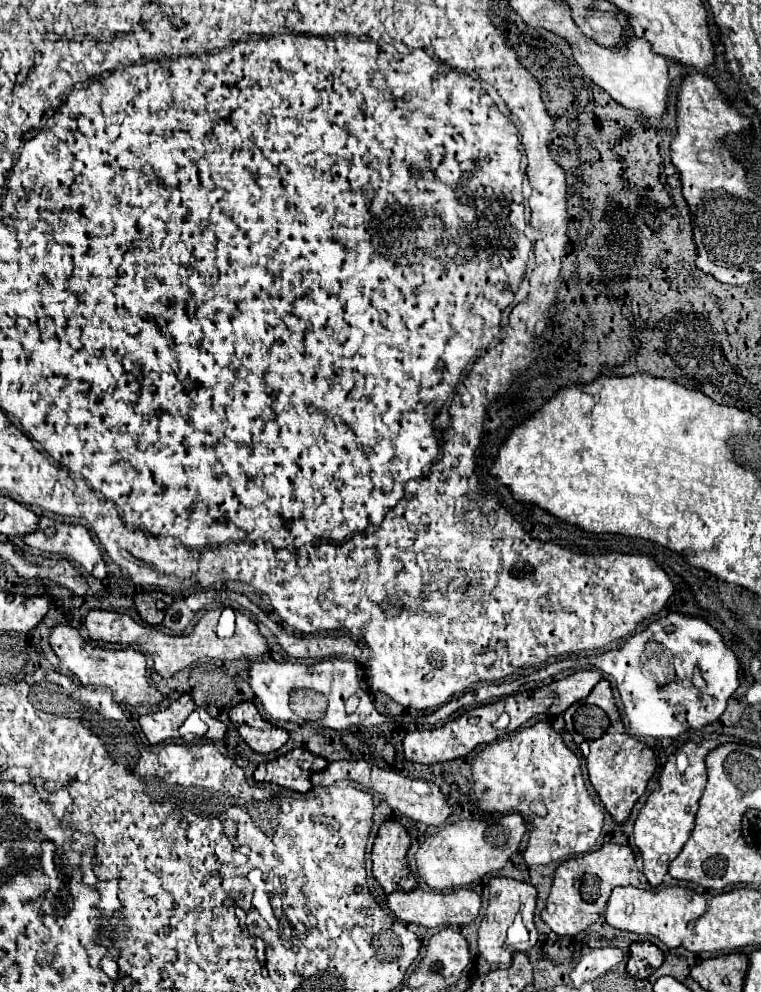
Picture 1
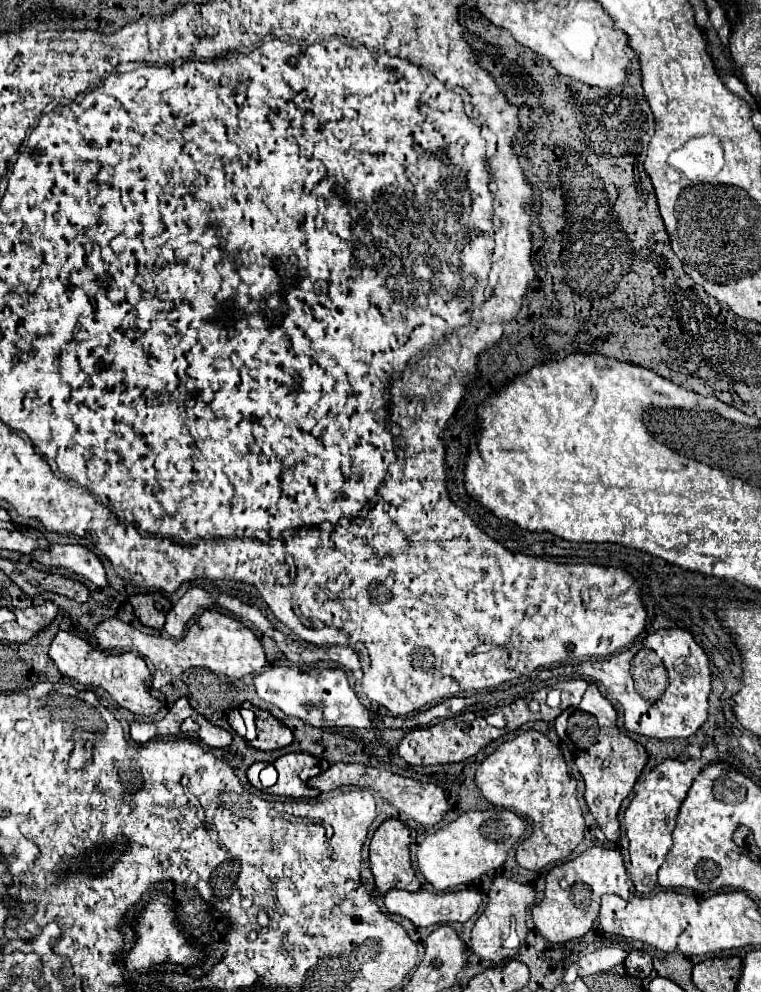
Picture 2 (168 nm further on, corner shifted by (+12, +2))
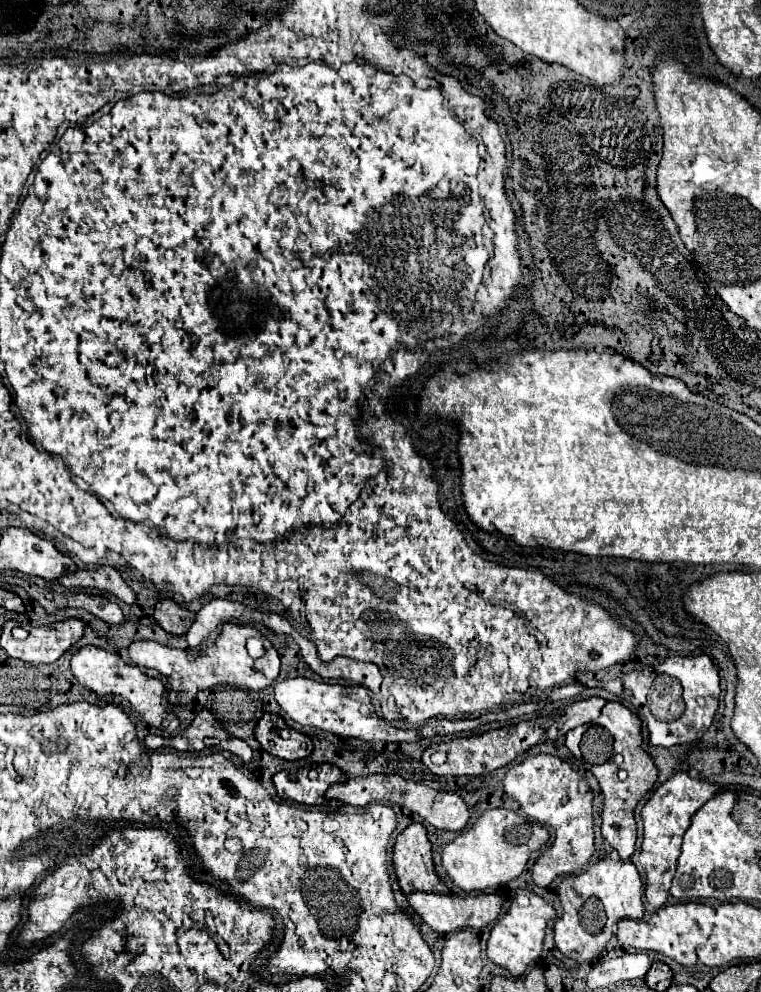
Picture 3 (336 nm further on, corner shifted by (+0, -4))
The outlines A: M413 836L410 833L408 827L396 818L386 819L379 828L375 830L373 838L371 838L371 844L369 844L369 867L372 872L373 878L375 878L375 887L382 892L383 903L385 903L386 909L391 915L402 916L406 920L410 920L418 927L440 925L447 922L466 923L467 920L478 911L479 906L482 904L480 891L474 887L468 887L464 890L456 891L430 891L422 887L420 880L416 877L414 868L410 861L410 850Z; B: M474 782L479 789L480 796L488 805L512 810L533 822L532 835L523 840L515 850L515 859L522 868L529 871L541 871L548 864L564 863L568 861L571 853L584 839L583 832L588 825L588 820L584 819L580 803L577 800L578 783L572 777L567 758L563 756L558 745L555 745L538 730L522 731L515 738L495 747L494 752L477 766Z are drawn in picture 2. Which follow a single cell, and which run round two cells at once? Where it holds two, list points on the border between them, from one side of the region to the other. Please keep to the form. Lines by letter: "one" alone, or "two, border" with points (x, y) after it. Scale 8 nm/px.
A: two, border (421, 887), (414, 891), (393, 888), (384, 895)
B: one

